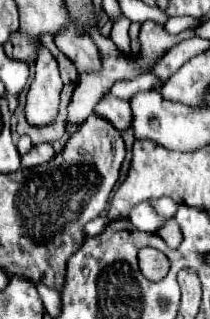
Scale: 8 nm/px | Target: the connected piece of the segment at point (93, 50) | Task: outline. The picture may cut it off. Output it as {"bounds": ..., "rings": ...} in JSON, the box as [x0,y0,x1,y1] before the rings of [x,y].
{"bounds":[55,29,101,73],"rings":[[[69,29],[69,31],[63,31],[55,37],[55,43],[57,47],[73,61],[73,65],[77,67],[79,73],[85,73],[85,71],[95,71],[99,69],[101,65],[101,59],[99,59],[99,51],[97,51],[97,45],[93,43],[93,39],[89,35],[83,35],[79,37],[75,33],[75,29]]]}

